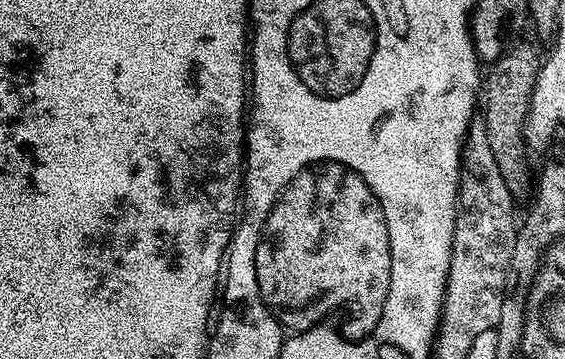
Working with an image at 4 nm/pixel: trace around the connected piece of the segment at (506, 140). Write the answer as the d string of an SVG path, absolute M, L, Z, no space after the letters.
M521 42L510 45L498 62L488 67L483 78L483 117L487 128L487 144L495 152L499 172L507 180L507 188L515 196L521 196L529 182L529 162L525 148L525 121L531 108L531 92L535 92L535 80L541 71L543 58L533 46Z

